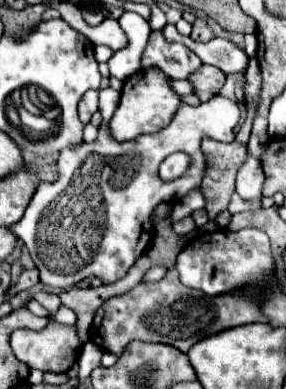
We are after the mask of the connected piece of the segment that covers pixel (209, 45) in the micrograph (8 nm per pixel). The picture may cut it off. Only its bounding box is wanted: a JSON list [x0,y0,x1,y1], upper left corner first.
[163,25,249,75]

